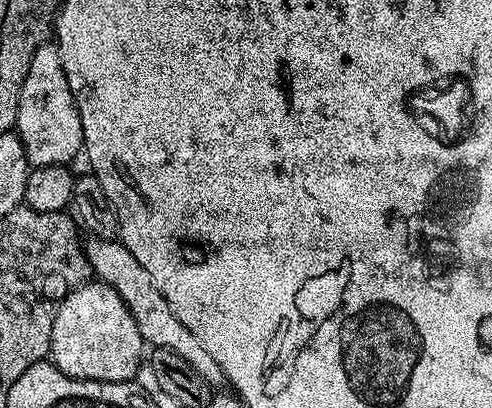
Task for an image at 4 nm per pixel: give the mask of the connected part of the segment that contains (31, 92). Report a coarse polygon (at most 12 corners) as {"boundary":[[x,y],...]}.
{"boundary":[[57,44],[32,55],[18,100],[31,166],[83,152]]}

